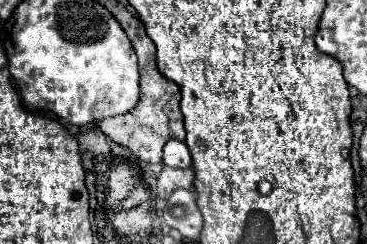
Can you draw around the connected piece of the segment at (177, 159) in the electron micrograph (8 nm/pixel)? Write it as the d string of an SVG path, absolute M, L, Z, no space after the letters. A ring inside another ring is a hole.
M168 140L166 146L164 146L162 162L172 166L172 168L190 168L192 160L190 160L188 146L184 142L180 142L180 140Z

